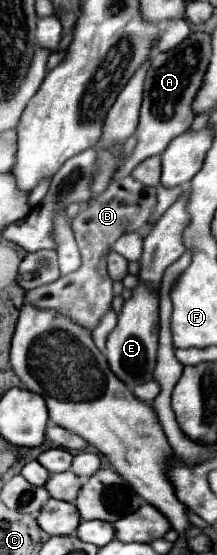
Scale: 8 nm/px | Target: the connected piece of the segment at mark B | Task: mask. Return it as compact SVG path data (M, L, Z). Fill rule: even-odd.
M133 177L119 179L111 183L101 195L95 195L73 219L73 235L81 251L81 267L65 277L59 277L55 283L25 291L25 303L37 309L53 309L63 317L71 319L73 323L81 325L87 331L93 331L101 317L111 309L113 289L111 279L107 275L107 255L111 253L113 243L131 231L139 231L147 225L149 215L157 205L157 191L155 187L147 187L137 183Z

